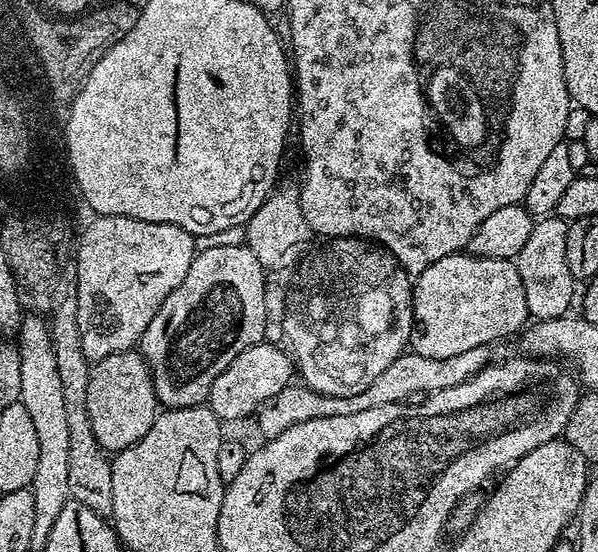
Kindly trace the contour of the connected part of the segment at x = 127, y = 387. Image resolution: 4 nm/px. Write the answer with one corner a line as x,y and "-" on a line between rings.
129,350
110,354
91,365
90,382
86,386
86,410
94,438
104,451
115,454
134,446
150,426
154,426
158,415
158,401
148,363
139,351

